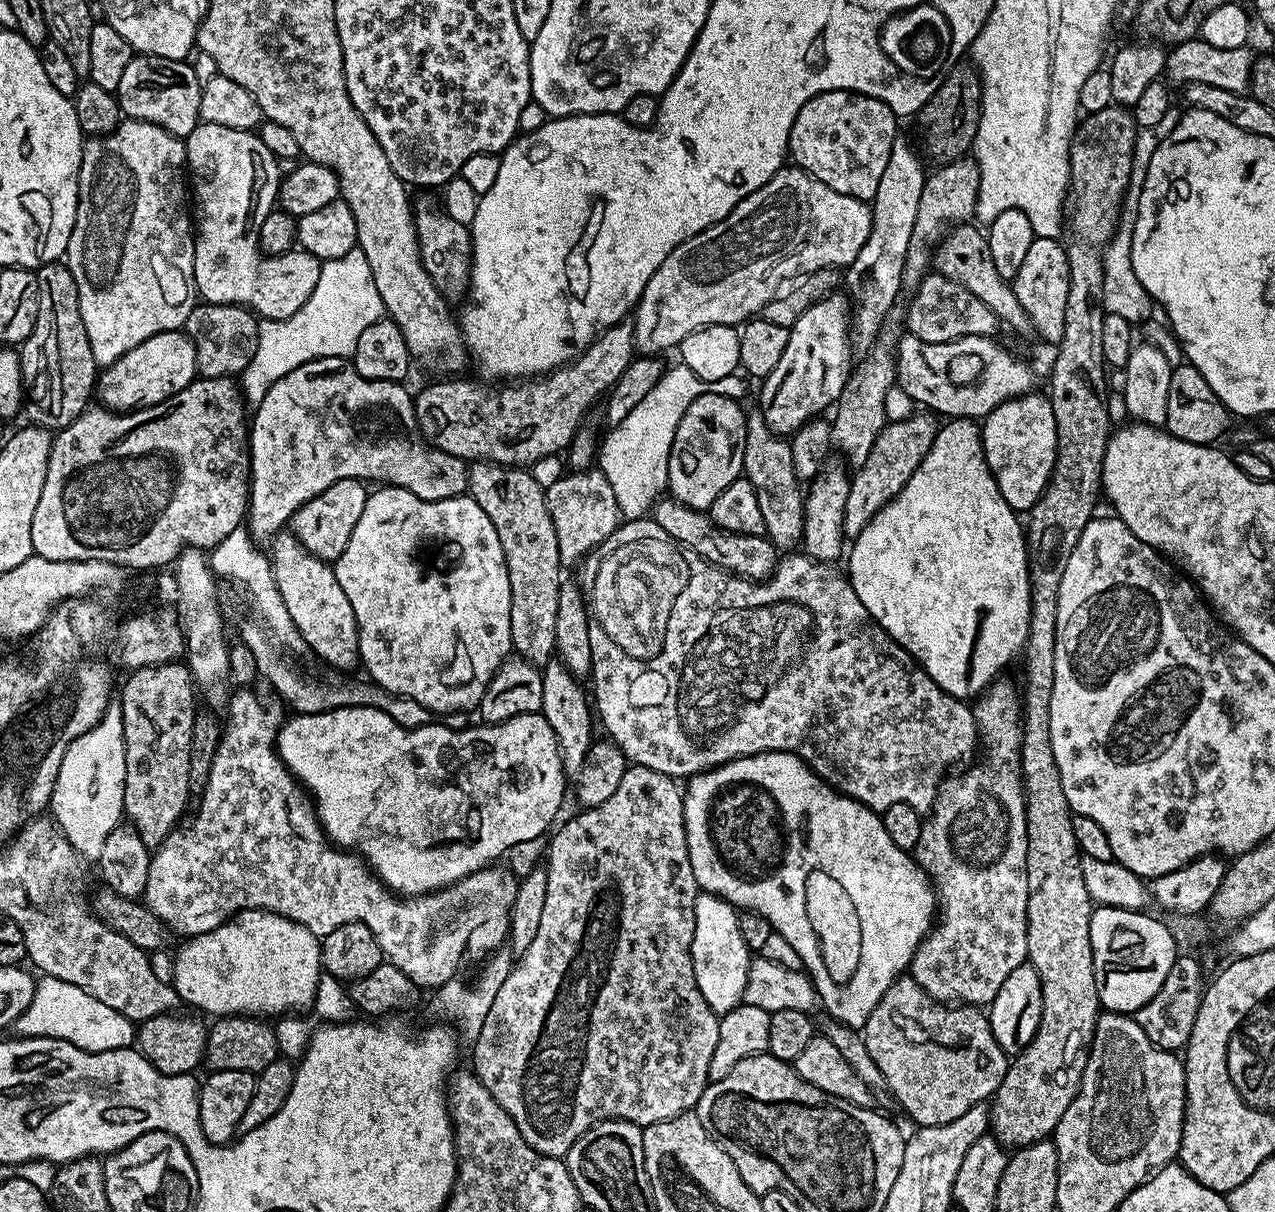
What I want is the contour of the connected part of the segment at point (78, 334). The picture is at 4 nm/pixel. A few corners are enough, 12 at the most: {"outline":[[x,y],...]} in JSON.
{"outline":[[67,263],[37,269],[19,349],[23,415],[59,430],[89,407],[98,365]]}

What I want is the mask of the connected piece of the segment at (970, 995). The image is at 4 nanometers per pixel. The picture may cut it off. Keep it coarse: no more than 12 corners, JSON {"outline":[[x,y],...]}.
{"outline":[[1022,696],[974,704],[914,859],[938,923],[910,975],[988,1006],[1028,958]]}

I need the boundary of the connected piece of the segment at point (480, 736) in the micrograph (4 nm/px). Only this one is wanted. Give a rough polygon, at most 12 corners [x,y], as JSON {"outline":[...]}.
{"outline":[[543,712],[403,728],[292,714],[325,836],[425,896],[543,837]]}

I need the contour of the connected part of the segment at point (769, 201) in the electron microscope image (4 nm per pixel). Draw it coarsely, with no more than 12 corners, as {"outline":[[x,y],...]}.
{"outline":[[798,167],[671,251],[635,351],[847,268],[872,210]]}

